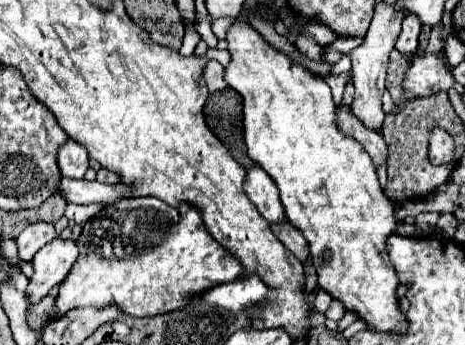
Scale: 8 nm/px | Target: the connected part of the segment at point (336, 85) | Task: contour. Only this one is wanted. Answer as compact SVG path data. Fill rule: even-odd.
M349 70L349 72L343 72L343 74L333 74L333 76L327 76L325 82L331 86L331 90L333 90L333 100L339 104L343 88L353 82L353 74L351 74L351 70Z

